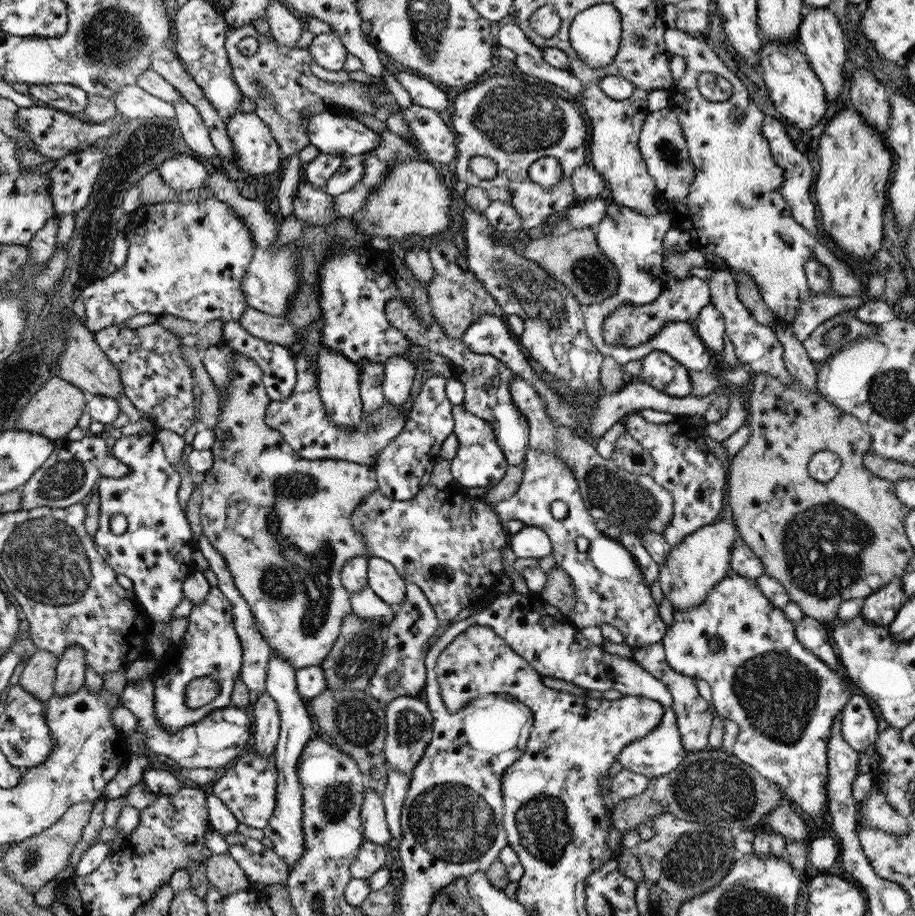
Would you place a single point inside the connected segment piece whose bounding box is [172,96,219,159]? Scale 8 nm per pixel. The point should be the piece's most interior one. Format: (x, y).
(196, 134)

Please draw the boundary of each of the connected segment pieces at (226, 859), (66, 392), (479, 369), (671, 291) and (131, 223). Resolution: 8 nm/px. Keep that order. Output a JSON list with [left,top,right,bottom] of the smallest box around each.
[[207,854,248,894],[15,377,89,441],[453,349,529,466],[603,271,711,347],[80,196,255,334]]

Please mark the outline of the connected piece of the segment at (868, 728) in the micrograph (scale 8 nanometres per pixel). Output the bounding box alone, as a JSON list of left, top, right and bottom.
[840,695,879,754]

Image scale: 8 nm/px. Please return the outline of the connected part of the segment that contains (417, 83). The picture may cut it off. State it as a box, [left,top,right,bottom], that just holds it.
[396,72,448,113]

